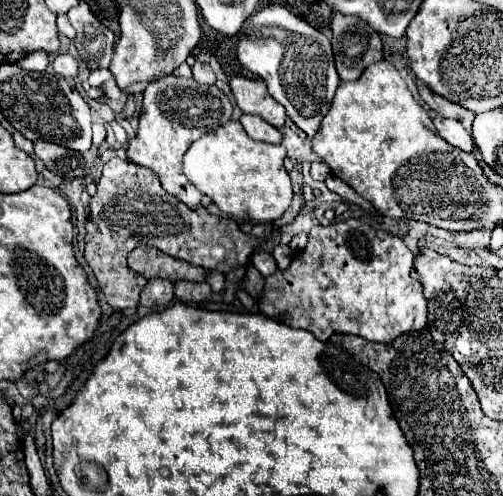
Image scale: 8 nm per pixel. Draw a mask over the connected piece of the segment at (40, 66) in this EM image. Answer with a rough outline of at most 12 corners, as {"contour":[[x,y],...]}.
{"contour":[[31,52],[17,64],[25,70],[45,70],[45,52]]}

